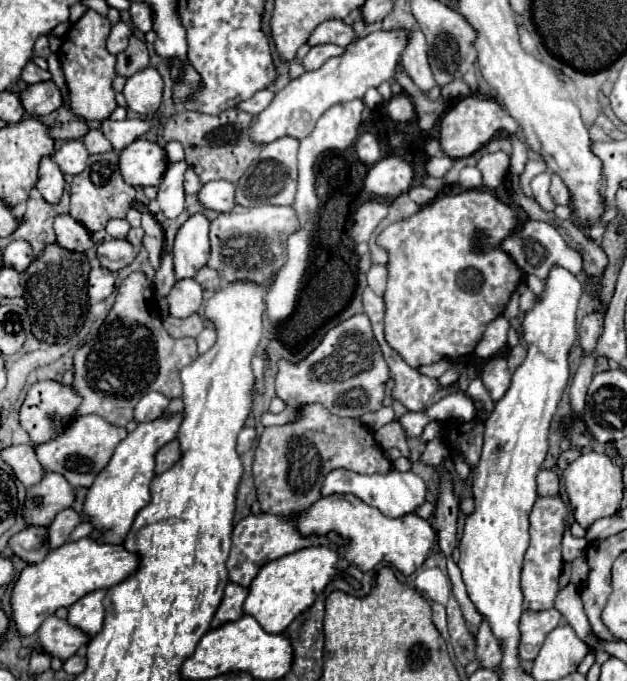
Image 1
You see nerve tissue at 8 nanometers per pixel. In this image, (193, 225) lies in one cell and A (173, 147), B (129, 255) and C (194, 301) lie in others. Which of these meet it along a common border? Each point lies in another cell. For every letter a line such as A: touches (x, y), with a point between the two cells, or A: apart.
A: apart
B: apart
C: touches (184, 278)

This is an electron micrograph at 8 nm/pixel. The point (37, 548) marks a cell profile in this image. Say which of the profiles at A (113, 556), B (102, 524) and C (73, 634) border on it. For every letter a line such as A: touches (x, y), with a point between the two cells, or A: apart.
A: touches (40, 560)
B: apart
C: apart

